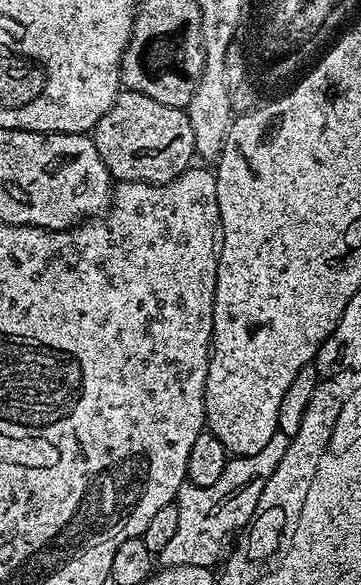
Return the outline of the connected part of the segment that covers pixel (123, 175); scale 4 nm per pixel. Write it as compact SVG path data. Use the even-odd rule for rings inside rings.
M127 89L121 90L114 105L110 105L102 121L98 121L90 134L98 149L98 157L102 157L113 180L126 183L169 183L193 166L196 155L194 129L190 129L190 117L185 108L162 105L154 101L154 97L146 97L142 93Z

